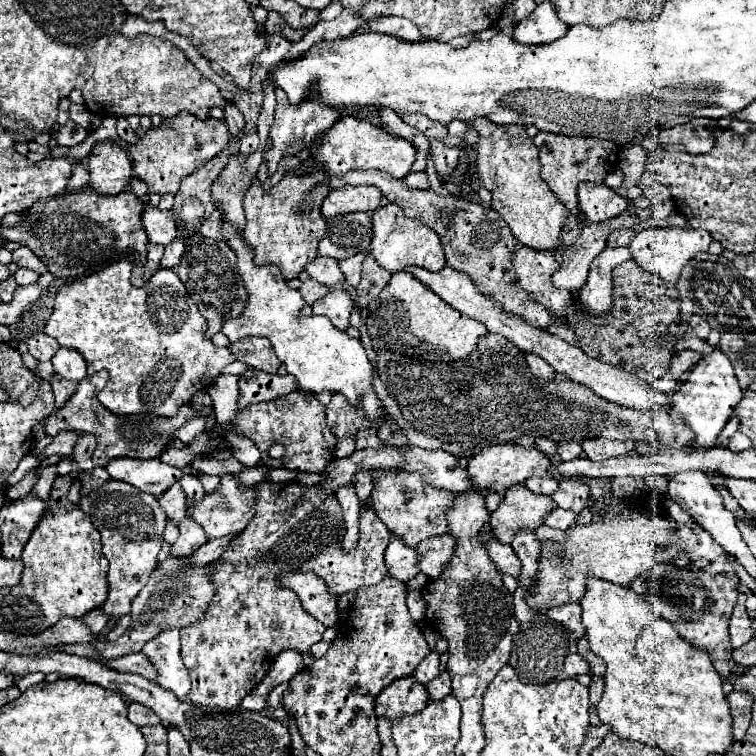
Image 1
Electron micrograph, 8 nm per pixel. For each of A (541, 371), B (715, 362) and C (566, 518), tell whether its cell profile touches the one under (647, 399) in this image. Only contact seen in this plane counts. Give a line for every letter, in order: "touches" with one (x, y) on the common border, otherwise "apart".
A: touches (542, 359)
B: touches (669, 403)
C: apart

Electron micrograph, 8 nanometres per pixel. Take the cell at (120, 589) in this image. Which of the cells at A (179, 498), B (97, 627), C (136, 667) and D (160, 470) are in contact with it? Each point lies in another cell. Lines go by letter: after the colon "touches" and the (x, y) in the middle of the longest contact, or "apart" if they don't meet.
A: touches (162, 508)
B: touches (106, 614)
C: apart
D: touches (134, 486)

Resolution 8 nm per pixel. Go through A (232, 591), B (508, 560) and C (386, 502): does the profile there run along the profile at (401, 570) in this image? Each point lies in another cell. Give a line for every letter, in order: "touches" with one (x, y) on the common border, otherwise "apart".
A: touches (384, 558)
B: apart
C: touches (403, 540)

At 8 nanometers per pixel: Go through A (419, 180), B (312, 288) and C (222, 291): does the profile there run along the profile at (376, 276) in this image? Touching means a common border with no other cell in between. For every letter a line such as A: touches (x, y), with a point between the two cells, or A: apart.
A: apart
B: apart
C: apart

